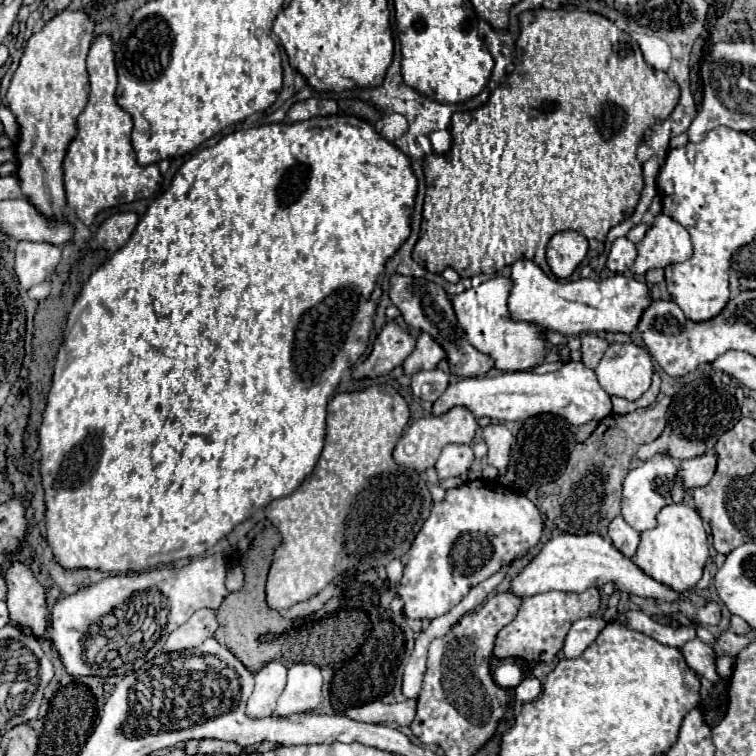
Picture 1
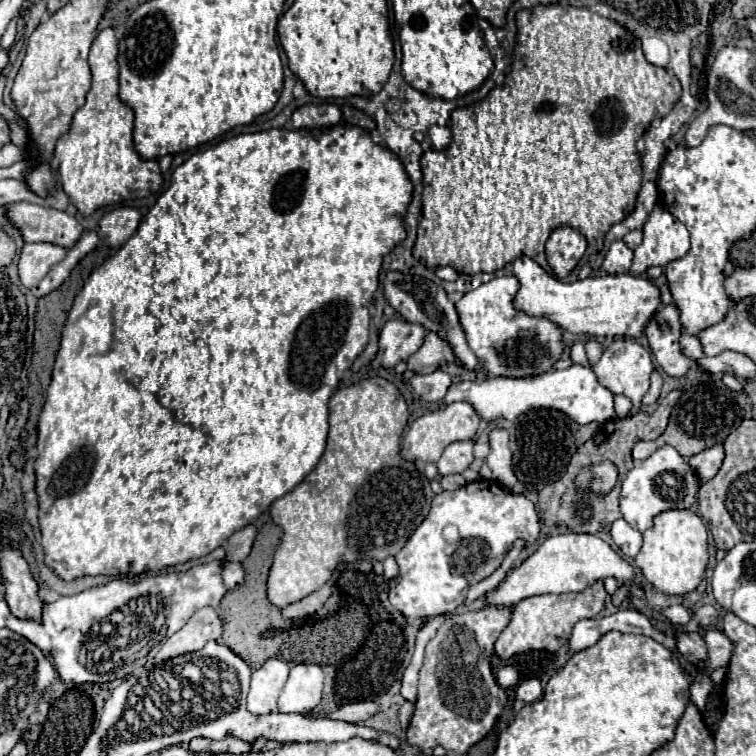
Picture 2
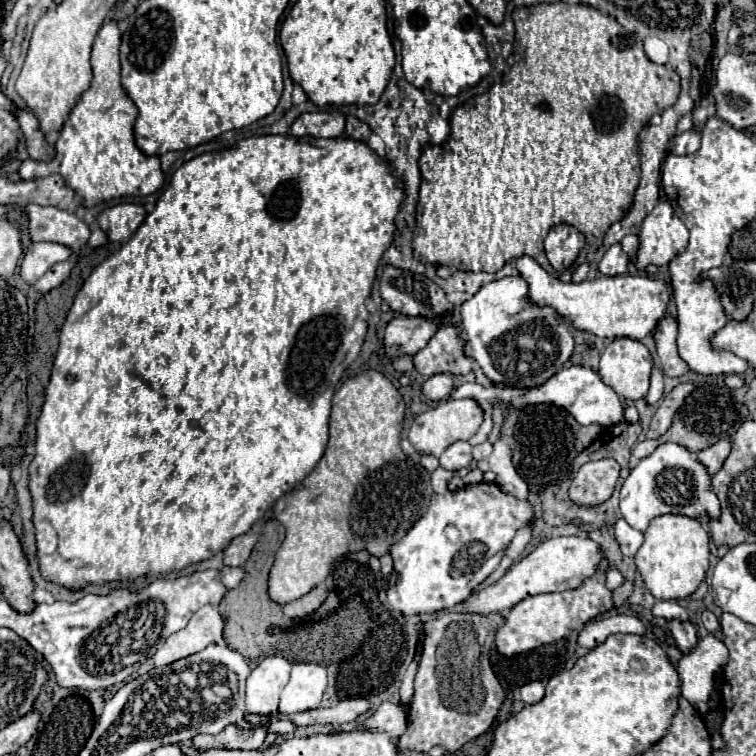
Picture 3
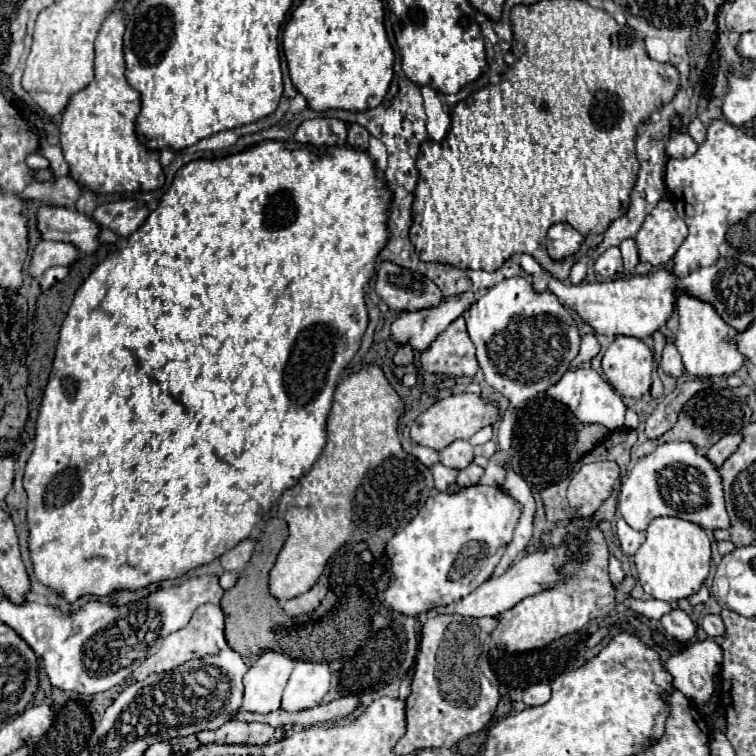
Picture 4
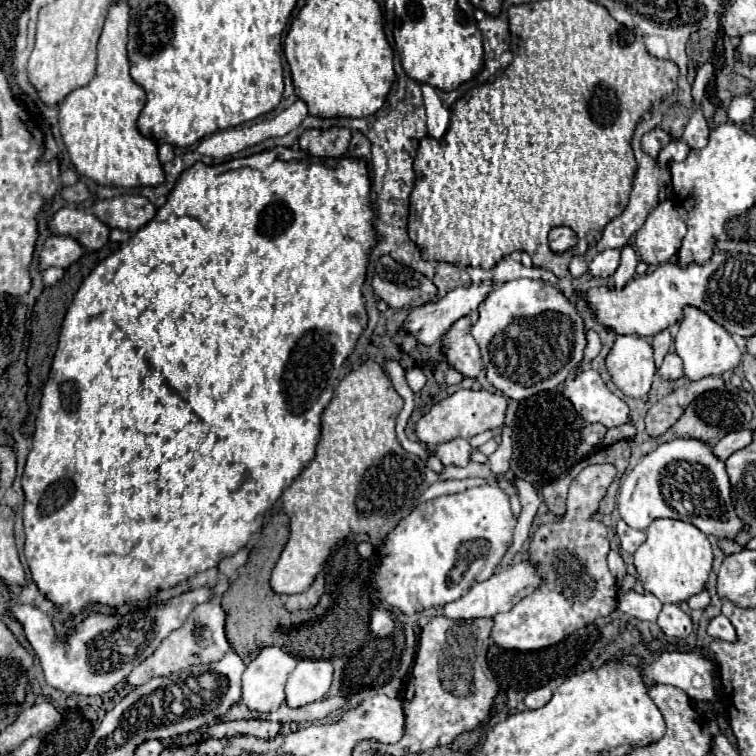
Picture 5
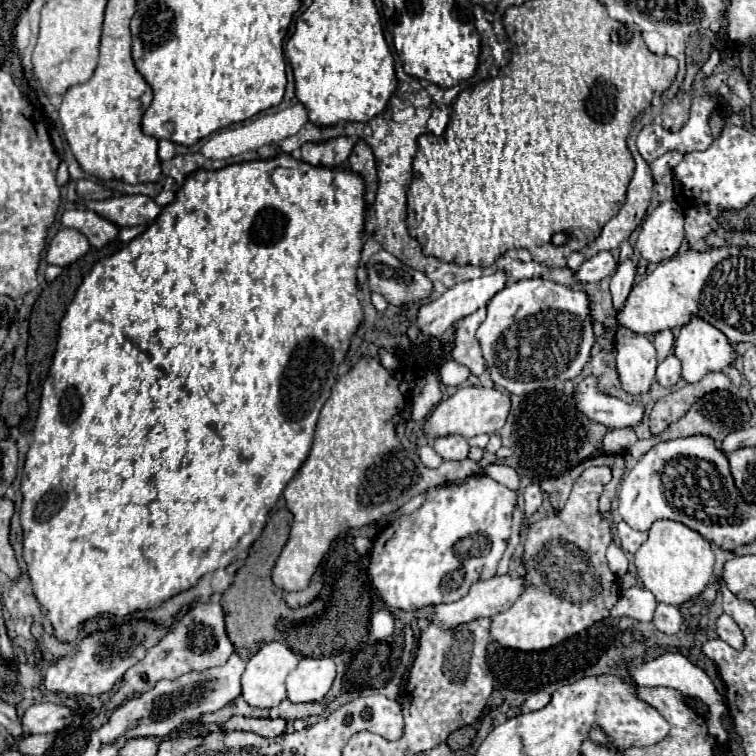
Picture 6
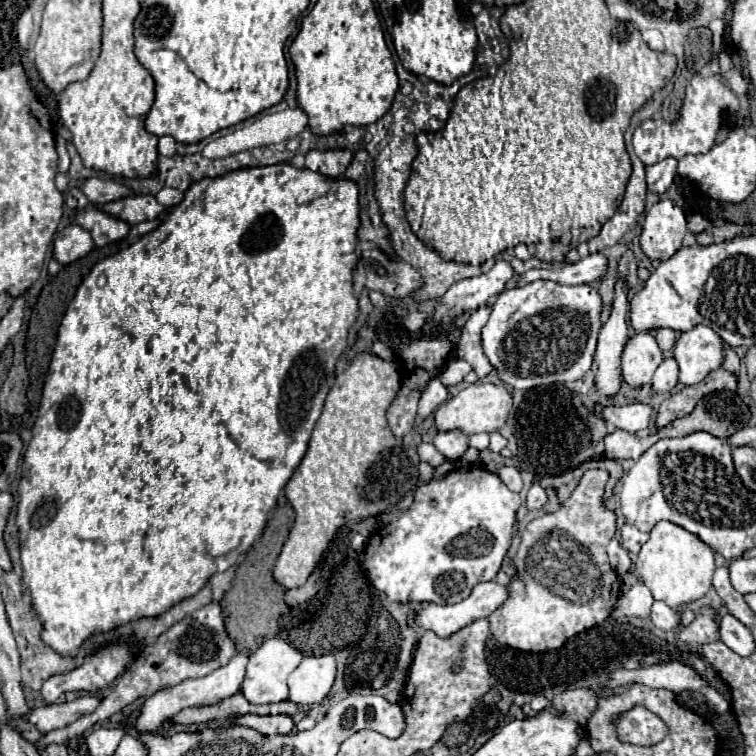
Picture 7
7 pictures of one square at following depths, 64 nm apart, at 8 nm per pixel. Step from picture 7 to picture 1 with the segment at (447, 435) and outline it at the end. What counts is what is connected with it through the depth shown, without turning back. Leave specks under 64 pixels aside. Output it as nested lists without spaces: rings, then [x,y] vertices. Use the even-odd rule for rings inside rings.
[[[450,444],[442,450],[436,462],[436,474],[440,480],[464,474],[474,462],[472,448],[468,444]]]

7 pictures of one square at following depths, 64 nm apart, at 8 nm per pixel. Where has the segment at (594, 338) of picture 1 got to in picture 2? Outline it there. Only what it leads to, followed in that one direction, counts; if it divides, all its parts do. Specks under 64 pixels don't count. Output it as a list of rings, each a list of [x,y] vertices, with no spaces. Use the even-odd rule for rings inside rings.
[[[590,338],[590,340],[586,340],[586,356],[588,356],[588,362],[590,362],[590,366],[594,368],[596,366],[596,362],[600,360],[600,356],[602,356],[602,352],[604,352],[604,348],[602,348],[602,344],[600,342],[596,342],[594,338]]]

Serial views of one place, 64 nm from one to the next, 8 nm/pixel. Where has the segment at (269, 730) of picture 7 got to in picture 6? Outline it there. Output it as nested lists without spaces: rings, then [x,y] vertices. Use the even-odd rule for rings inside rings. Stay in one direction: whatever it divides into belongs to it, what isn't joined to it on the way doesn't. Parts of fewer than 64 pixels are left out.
[[[244,716],[230,718],[220,726],[222,732],[244,730],[244,732],[254,732],[258,736],[280,736],[284,728],[286,728],[286,720],[282,718],[244,718]]]

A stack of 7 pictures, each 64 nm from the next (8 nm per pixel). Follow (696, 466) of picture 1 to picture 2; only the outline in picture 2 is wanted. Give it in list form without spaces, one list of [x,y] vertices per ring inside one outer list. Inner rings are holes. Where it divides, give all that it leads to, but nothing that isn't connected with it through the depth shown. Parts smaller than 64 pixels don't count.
[[[716,444],[716,446],[688,458],[688,464],[694,468],[694,474],[698,476],[700,484],[706,484],[718,472],[722,460],[724,460],[724,448],[722,448],[722,444]]]

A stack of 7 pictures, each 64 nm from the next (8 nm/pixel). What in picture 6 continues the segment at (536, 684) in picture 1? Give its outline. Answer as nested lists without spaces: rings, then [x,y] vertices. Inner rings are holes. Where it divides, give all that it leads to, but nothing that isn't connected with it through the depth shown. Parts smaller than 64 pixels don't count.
[[[536,692],[536,694],[532,694],[532,696],[526,700],[526,706],[528,706],[530,710],[540,710],[540,708],[544,708],[548,702],[550,702],[550,694],[546,694],[546,692]]]

